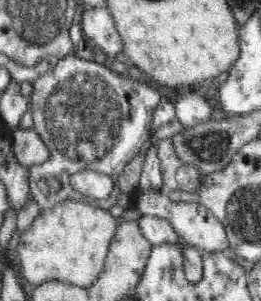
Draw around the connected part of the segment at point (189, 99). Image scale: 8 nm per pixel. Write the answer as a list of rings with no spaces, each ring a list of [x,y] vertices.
[[[196,87],[195,91],[187,91],[183,95],[174,95],[177,120],[186,128],[210,120],[213,106],[204,95],[204,89],[201,87]]]

